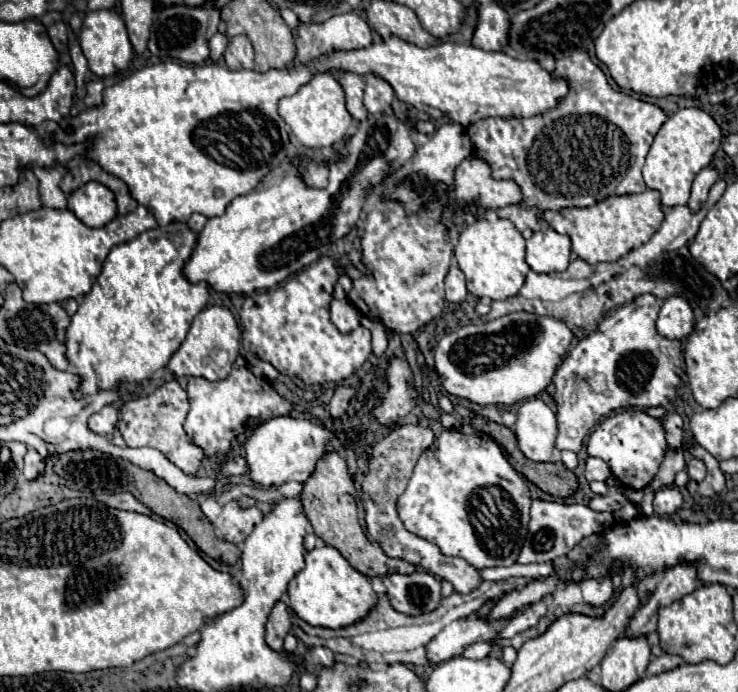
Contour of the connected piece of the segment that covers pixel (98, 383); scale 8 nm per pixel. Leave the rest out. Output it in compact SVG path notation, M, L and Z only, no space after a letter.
M176 222L168 228L148 230L110 250L90 294L82 298L82 304L66 328L66 358L80 378L80 384L74 390L76 398L84 398L100 390L114 390L122 384L140 384L170 362L172 354L184 342L194 316L208 302L208 284L190 284L182 274L182 266L190 258L194 244L196 234L186 224Z

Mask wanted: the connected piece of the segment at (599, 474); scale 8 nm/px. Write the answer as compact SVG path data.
M600 458L586 460L586 480L588 482L594 482L594 480L604 482L608 476L610 476L610 466L604 460L600 460Z

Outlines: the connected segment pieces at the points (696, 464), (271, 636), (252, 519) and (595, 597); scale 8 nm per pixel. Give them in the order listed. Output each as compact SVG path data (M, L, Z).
M692 458L686 468L688 468L688 476L690 476L692 480L696 480L696 482L702 482L702 480L704 480L704 476L706 476L706 466L704 466L702 460Z
M280 600L272 608L268 624L266 624L266 642L268 642L268 646L274 648L274 650L280 650L282 640L290 632L290 628L292 628L292 624L290 624L290 616L288 616L288 606Z
M228 502L222 514L214 520L214 530L220 540L240 544L254 530L254 526L264 518L260 508L242 510L236 502Z
M602 576L602 578L584 578L580 582L584 602L592 606L602 606L612 598L612 578Z

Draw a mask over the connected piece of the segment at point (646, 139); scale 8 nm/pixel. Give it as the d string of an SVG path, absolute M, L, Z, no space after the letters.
M576 50L572 56L562 58L556 62L554 68L556 76L564 76L570 82L568 96L558 104L556 110L538 114L534 118L484 118L468 126L468 134L474 142L474 156L484 158L492 166L494 178L510 178L514 180L524 194L524 202L516 206L508 206L496 210L500 218L508 218L516 224L518 230L540 228L538 214L544 210L560 210L566 206L588 208L608 196L622 196L622 194L636 194L644 192L646 184L642 178L644 158L652 146L652 140L660 126L666 122L666 114L636 96L626 92L614 90L604 72L590 60L588 52Z

